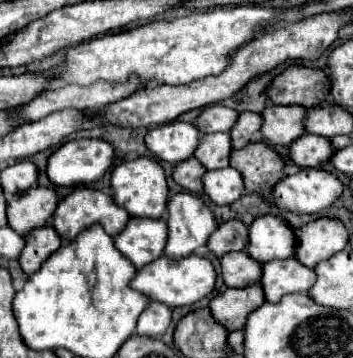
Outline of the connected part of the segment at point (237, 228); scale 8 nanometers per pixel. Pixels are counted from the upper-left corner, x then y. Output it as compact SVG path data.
M239 220L223 222L207 240L207 248L217 258L233 250L245 250L245 246L247 246L247 226Z

